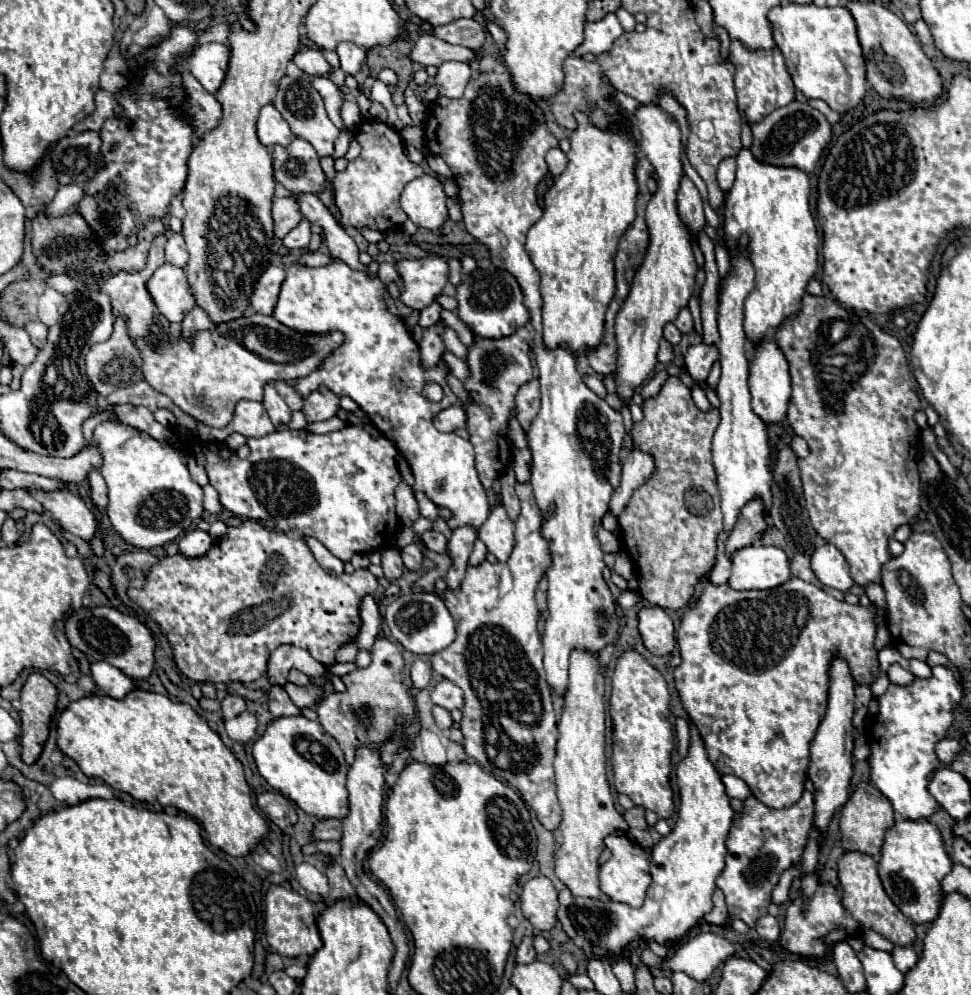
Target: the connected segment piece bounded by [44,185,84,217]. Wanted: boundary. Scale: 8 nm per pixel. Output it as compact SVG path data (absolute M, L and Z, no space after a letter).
M68 185L68 187L60 187L54 201L48 205L46 213L48 217L62 217L66 211L70 211L74 207L74 203L78 203L84 197L84 189L78 185Z

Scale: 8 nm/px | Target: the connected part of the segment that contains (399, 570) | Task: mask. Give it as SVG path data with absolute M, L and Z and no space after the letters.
M382 549L382 569L388 581L400 579L404 573L404 563L400 559L400 553L394 549Z

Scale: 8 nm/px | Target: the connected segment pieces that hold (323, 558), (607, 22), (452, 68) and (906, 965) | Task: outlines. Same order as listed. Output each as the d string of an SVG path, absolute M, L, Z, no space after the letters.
M308 537L306 543L308 543L310 551L316 555L320 567L322 567L326 573L330 573L330 575L342 575L342 573L344 573L344 561L340 561L336 555L332 555L320 541Z
M606 15L602 21L586 23L586 39L584 43L574 51L576 57L582 57L586 53L606 53L612 49L612 43L624 33L622 25L618 23L616 15Z
M446 61L438 67L438 75L434 77L434 85L438 87L440 95L450 97L450 99L458 99L464 93L470 77L472 77L472 69L468 63Z
M894 947L892 957L894 957L896 967L898 967L902 973L908 973L908 971L916 965L916 961L918 961L918 957L916 957L916 953L914 953L912 947Z

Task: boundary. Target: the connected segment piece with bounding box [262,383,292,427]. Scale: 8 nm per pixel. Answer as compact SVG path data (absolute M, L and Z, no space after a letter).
M272 383L266 385L266 389L264 389L264 401L262 403L264 403L264 407L266 407L266 411L268 411L268 415L270 415L270 419L272 419L272 423L276 427L290 423L292 411L286 405L286 401L276 393L276 389L274 389Z

